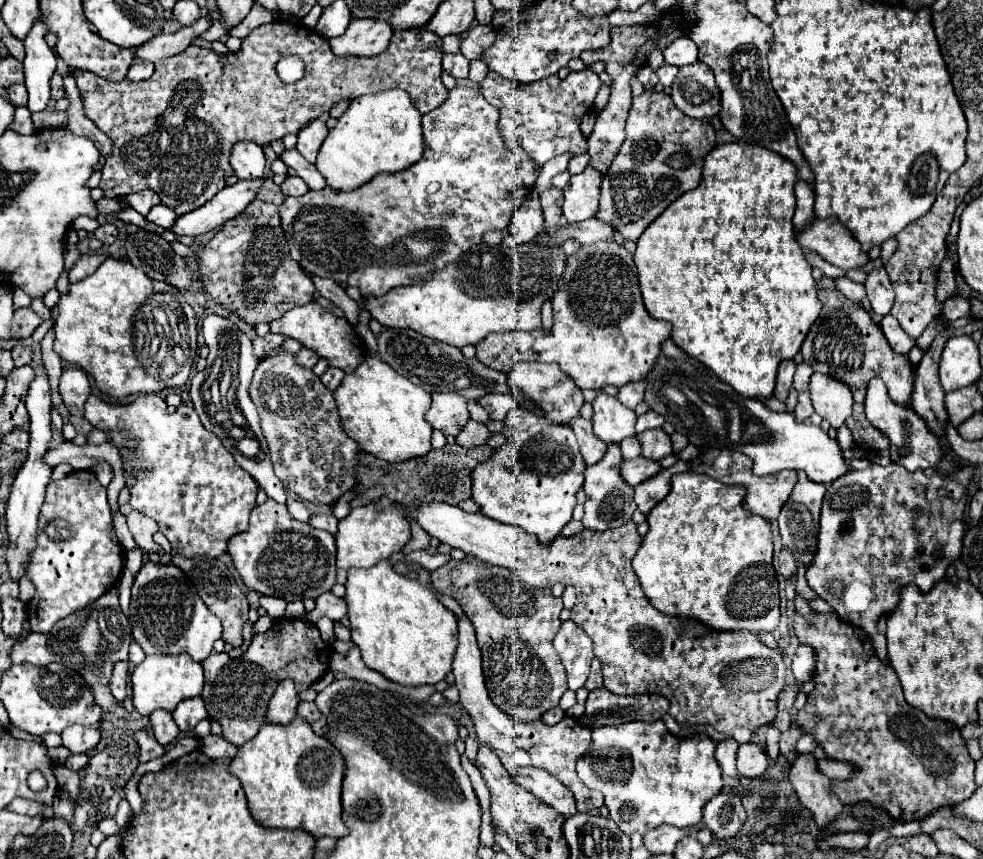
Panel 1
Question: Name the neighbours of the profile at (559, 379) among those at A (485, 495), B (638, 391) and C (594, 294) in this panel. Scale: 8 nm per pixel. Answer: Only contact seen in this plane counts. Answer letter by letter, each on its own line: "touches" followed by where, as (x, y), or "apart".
A: touches (554, 422)
B: apart
C: touches (549, 362)

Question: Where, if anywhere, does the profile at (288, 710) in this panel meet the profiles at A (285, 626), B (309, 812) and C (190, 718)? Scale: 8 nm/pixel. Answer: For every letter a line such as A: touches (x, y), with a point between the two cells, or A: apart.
A: touches (275, 690)
B: touches (280, 723)
C: apart

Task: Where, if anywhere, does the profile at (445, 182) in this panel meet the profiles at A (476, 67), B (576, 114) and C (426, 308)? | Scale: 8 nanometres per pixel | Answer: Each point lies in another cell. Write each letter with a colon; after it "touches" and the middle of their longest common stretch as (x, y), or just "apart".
A: touches (473, 80)
B: touches (500, 131)
C: touches (427, 279)

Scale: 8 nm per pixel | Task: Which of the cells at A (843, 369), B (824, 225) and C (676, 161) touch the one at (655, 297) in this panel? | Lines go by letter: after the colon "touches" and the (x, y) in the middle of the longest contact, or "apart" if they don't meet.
A: touches (815, 320)
B: touches (799, 243)
C: touches (680, 195)

